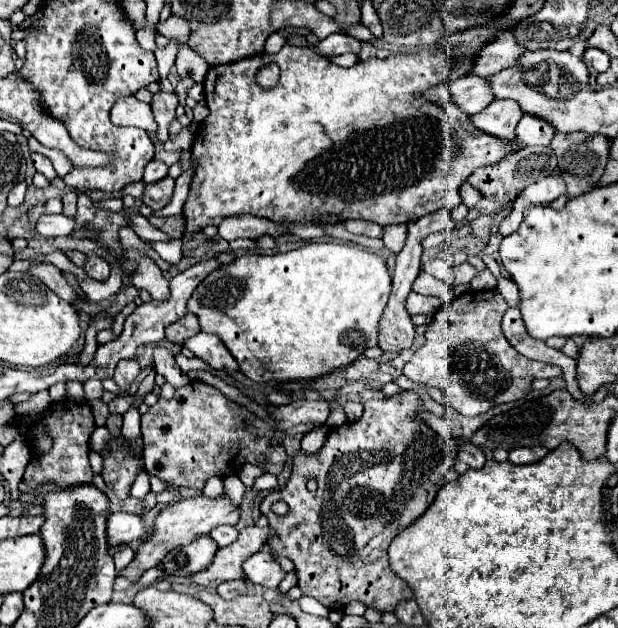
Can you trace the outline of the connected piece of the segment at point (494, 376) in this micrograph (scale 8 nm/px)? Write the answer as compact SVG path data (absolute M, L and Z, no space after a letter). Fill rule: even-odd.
M492 289L492 291L470 291L464 293L460 297L454 297L448 305L444 305L434 319L430 321L430 325L426 327L426 343L412 355L412 359L404 365L404 375L420 385L428 385L428 387L438 387L446 399L448 399L448 407L458 411L460 415L480 415L500 403L510 403L516 399L522 399L530 393L530 383L536 379L554 379L558 377L562 371L556 365L548 365L548 363L540 363L540 361L530 361L524 355L520 355L504 337L502 329L500 329L500 321L504 311L508 309L506 301L502 299L502 295Z

